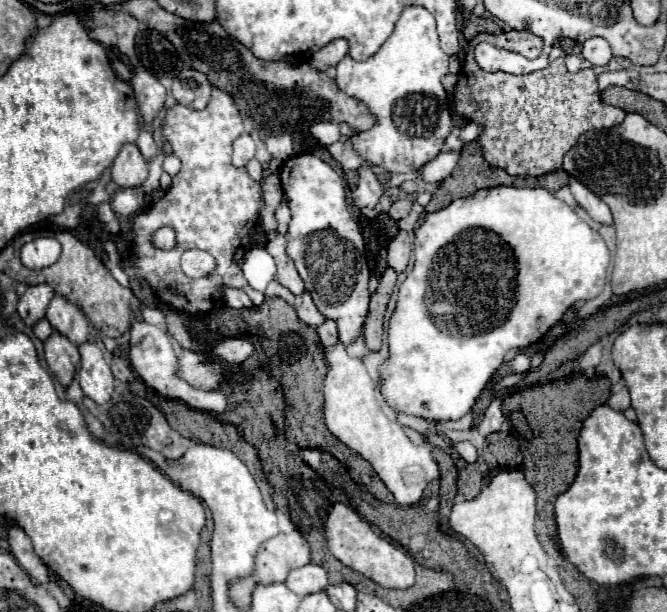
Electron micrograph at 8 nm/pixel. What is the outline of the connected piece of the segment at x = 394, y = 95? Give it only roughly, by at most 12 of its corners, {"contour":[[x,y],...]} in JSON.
{"contour":[[408,6],[338,88],[378,118],[352,146],[368,164],[414,172],[452,130],[436,20]]}

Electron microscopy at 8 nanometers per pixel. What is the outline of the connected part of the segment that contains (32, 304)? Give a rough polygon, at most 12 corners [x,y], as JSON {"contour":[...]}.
{"contour":[[48,284],[28,286],[18,316],[34,326],[54,296]]}

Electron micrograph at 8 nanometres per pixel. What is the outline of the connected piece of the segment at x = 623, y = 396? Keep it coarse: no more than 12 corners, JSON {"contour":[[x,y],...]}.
{"contour":[[628,390],[614,392],[608,406],[614,410],[626,410],[630,406]]}

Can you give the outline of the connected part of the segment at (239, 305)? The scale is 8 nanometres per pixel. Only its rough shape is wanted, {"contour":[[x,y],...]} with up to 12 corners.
{"contour":[[222,288],[228,308],[234,310],[252,308],[244,290]]}

